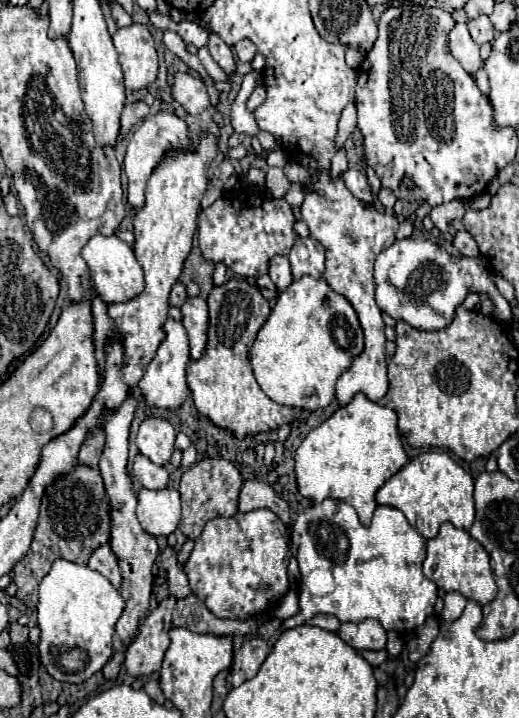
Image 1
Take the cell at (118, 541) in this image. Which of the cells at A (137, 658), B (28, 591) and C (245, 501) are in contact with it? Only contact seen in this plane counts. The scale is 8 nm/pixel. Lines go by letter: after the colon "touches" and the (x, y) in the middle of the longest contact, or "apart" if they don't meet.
A: touches (132, 641)
B: touches (108, 502)
C: apart

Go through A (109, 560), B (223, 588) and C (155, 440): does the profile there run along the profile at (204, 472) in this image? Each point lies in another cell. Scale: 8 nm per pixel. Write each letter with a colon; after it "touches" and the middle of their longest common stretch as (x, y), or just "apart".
A: apart
B: touches (213, 519)
C: apart

